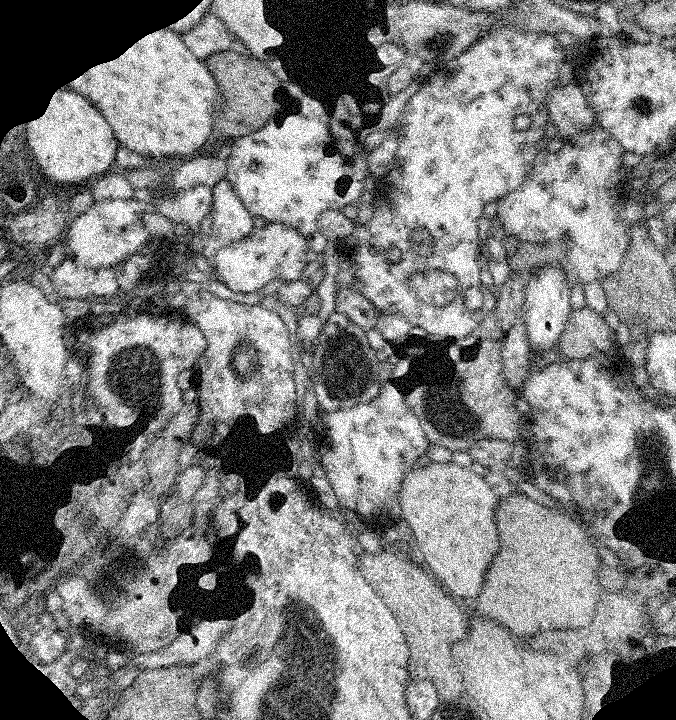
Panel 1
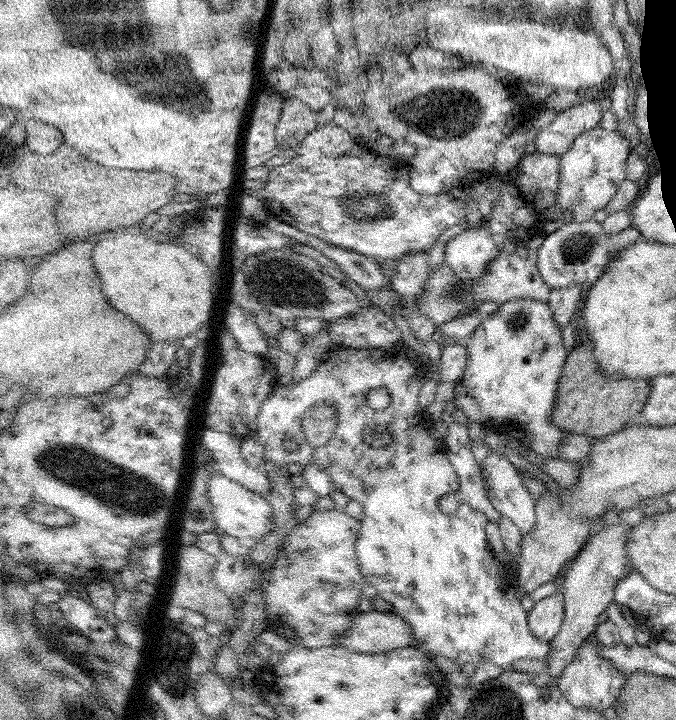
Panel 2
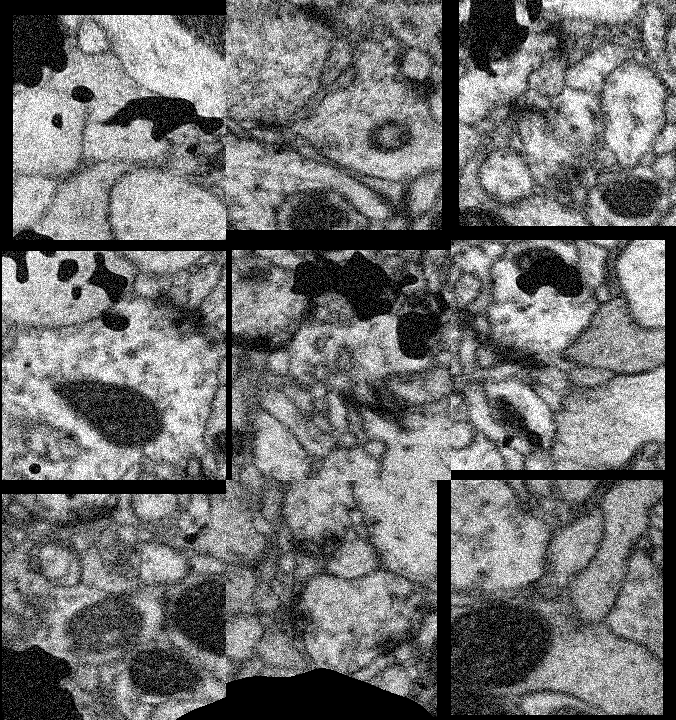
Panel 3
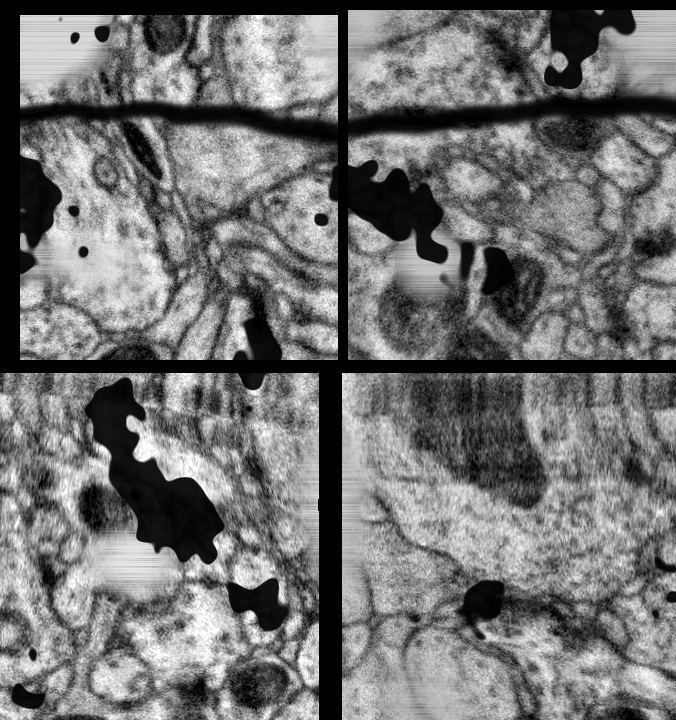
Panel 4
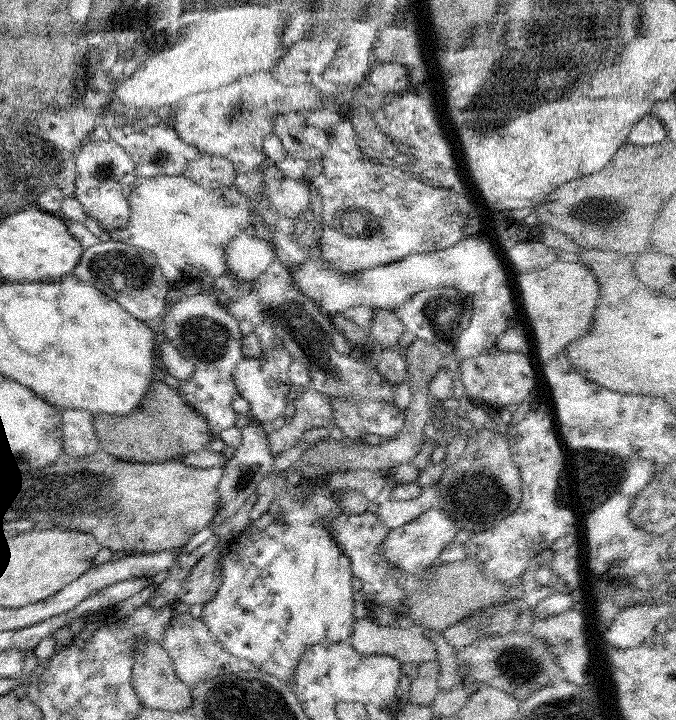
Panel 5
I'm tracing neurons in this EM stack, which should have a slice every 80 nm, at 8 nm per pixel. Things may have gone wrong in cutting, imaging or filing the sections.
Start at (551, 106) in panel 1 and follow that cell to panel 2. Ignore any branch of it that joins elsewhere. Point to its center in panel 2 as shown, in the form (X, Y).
(381, 632)

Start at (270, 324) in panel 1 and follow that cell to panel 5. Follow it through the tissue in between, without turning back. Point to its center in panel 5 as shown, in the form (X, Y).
(375, 214)

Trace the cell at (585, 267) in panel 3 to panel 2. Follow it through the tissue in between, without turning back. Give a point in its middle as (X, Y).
(564, 303)

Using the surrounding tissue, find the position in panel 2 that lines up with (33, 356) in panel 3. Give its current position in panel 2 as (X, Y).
(32, 430)

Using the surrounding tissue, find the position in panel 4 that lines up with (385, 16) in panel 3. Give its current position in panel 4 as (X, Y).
(19, 462)

